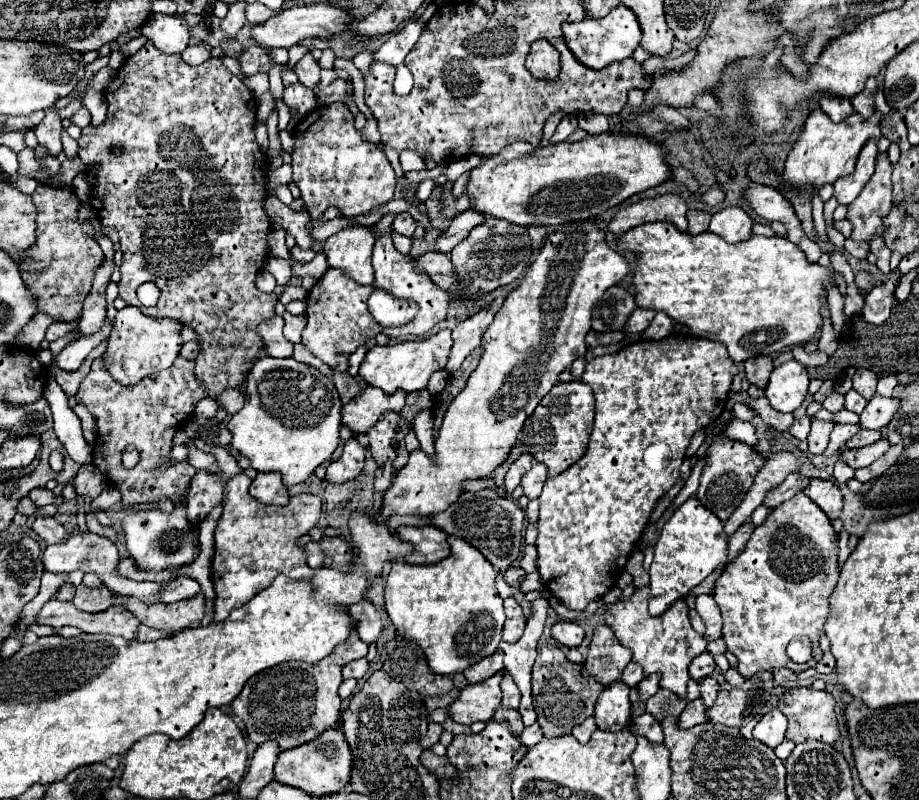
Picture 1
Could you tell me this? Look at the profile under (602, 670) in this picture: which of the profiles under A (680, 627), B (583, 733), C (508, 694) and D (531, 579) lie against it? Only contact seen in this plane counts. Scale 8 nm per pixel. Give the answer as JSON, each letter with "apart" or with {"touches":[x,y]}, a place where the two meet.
{"A":{"touches":[618,640]},"B":"apart","C":"apart","D":"apart"}

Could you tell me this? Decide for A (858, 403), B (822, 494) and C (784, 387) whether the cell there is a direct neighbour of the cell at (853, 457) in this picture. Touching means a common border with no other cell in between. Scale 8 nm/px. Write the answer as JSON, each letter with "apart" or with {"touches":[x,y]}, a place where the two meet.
{"A":"apart","B":"apart","C":"apart"}

